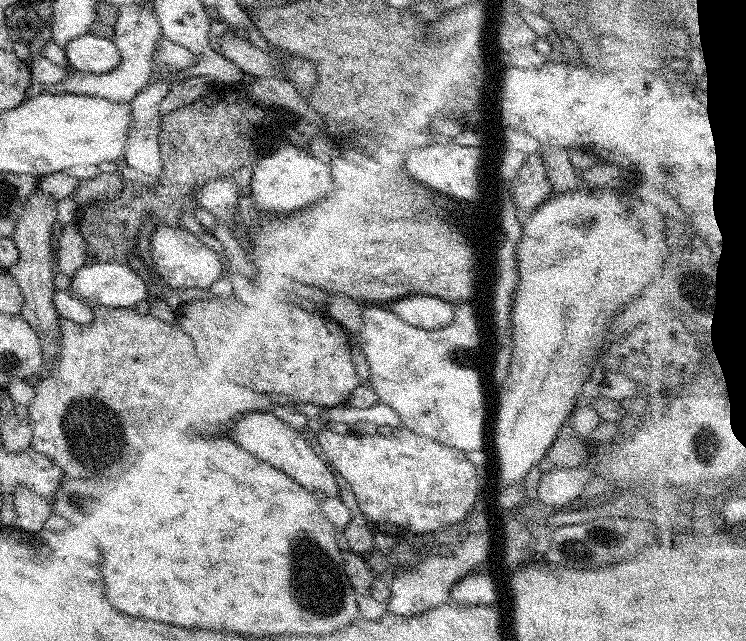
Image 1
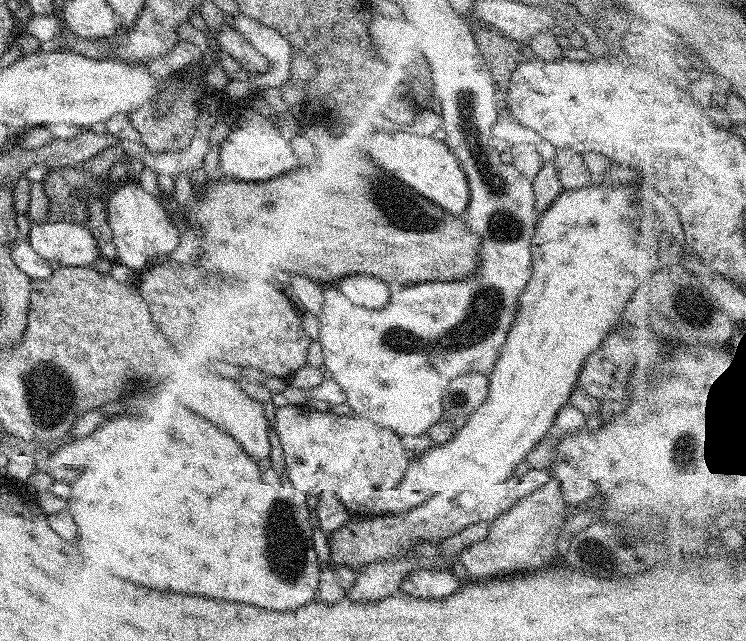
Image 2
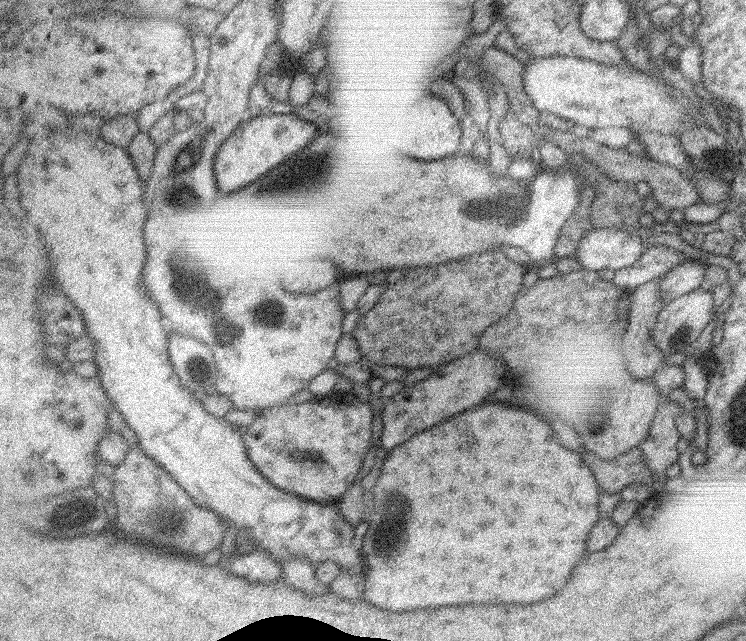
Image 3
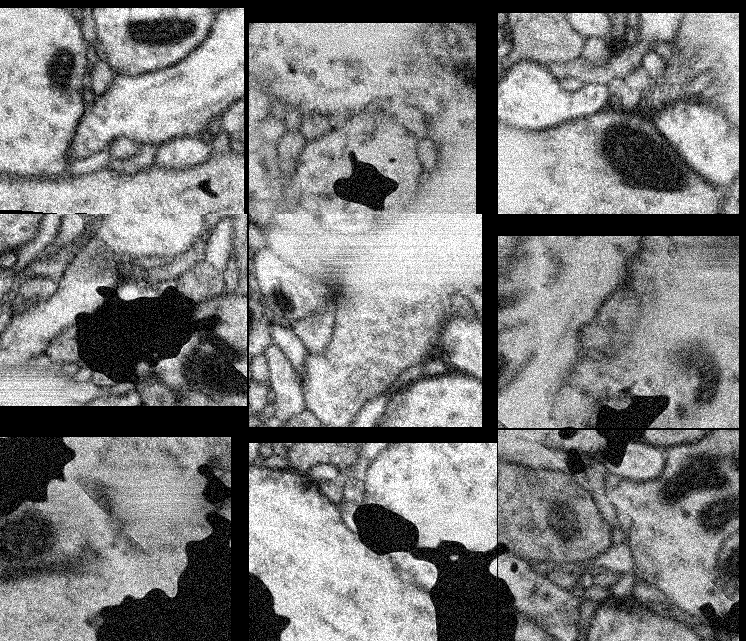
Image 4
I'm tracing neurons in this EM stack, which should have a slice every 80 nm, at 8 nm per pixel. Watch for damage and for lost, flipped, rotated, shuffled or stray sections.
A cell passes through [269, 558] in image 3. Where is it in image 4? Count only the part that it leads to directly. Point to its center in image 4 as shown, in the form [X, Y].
[185, 152]

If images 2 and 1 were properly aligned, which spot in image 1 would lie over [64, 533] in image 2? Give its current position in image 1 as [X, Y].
[93, 560]

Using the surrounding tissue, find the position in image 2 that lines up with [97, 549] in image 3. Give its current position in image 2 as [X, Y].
[576, 593]

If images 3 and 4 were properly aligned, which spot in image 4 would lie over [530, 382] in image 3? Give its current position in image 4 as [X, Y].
[423, 353]

